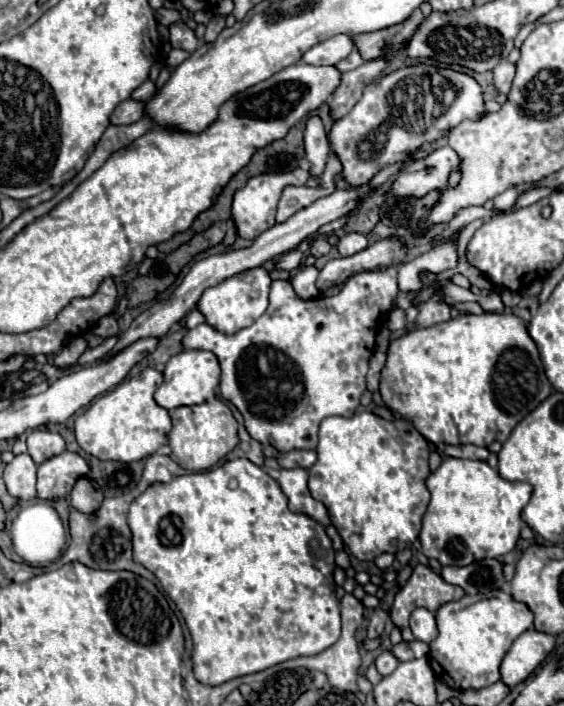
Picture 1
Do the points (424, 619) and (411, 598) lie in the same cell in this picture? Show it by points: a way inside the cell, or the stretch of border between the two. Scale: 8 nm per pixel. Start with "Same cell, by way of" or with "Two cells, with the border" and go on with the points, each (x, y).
Two cells, with the border (409, 626), (410, 616), (412, 615), (412, 612), (416, 610), (416, 608), (426, 608), (426, 610), (430, 610), (430, 612), (435, 613)

